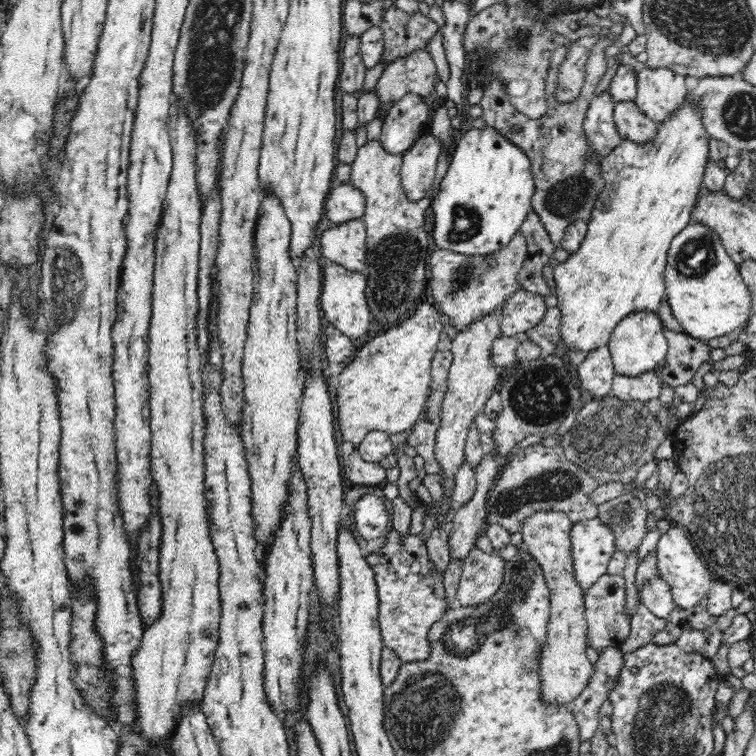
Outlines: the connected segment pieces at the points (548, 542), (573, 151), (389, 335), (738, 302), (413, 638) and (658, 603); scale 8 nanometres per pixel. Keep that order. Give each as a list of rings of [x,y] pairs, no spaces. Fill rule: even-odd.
[[[543,510],[533,512],[523,522],[521,533],[523,546],[528,555],[536,560],[543,571],[545,582],[550,590],[550,622],[548,622],[545,645],[539,660],[541,698],[546,704],[571,705],[591,680],[593,664],[586,657],[588,622],[584,604],[583,589],[574,575],[574,560],[570,529],[573,522],[564,512]]]
[[[606,34],[600,38],[588,56],[584,87],[579,96],[570,103],[558,103],[554,92],[558,87],[558,66],[567,55],[566,45],[558,45],[550,57],[550,68],[546,80],[547,112],[540,119],[528,119],[526,116],[510,116],[514,110],[510,104],[500,104],[500,90],[504,86],[500,82],[490,80],[482,82],[481,89],[484,96],[479,103],[482,105],[482,118],[488,127],[492,127],[508,139],[510,143],[518,146],[530,161],[532,180],[535,184],[535,193],[531,201],[534,213],[545,225],[550,240],[559,246],[563,239],[566,227],[576,220],[589,221],[596,204],[596,198],[604,188],[604,179],[600,174],[600,163],[604,156],[597,154],[586,139],[583,120],[590,108],[591,101],[595,98],[595,89],[607,71],[607,59],[604,50],[610,48],[617,38]],[[504,114],[504,116],[500,116]]]
[[[419,300],[416,310],[404,320],[402,324],[382,330],[372,338],[359,342],[356,356],[346,362],[344,369],[339,374],[339,386],[336,394],[338,404],[338,426],[342,438],[352,442],[353,448],[358,449],[360,442],[368,432],[381,430],[388,436],[404,432],[412,428],[425,408],[429,386],[432,382],[431,362],[438,350],[438,342],[442,334],[442,320],[433,304]]]
[[[700,222],[688,223],[672,240],[664,271],[665,298],[683,332],[702,341],[729,335],[746,325],[751,294],[717,232]]]
[[[392,529],[387,534],[384,547],[378,553],[366,555],[366,563],[374,571],[378,587],[378,623],[383,645],[393,650],[403,663],[428,658],[430,628],[448,610],[444,574],[440,575],[428,559],[428,548],[421,535],[422,532],[419,535],[402,535]]]
[[[653,576],[648,580],[638,598],[641,596],[643,606],[646,606],[654,616],[666,620],[675,609],[676,604],[673,603],[670,587],[660,579],[660,576]]]

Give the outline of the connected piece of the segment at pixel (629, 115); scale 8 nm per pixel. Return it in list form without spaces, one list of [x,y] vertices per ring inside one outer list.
[[[632,101],[615,104],[613,118],[622,140],[644,145],[654,141],[658,133],[658,124],[648,119]]]

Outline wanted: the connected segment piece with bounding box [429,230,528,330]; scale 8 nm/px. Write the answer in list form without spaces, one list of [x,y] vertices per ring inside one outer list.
[[[518,230],[514,238],[492,256],[468,256],[451,250],[436,250],[430,256],[430,294],[437,308],[449,318],[451,325],[462,330],[482,316],[502,306],[519,290],[518,273],[528,256],[526,239]]]

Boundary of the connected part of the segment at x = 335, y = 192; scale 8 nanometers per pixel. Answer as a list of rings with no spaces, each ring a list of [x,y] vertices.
[[[349,182],[340,184],[329,191],[328,200],[323,209],[330,222],[342,224],[348,220],[356,220],[364,216],[366,196],[354,188]]]

